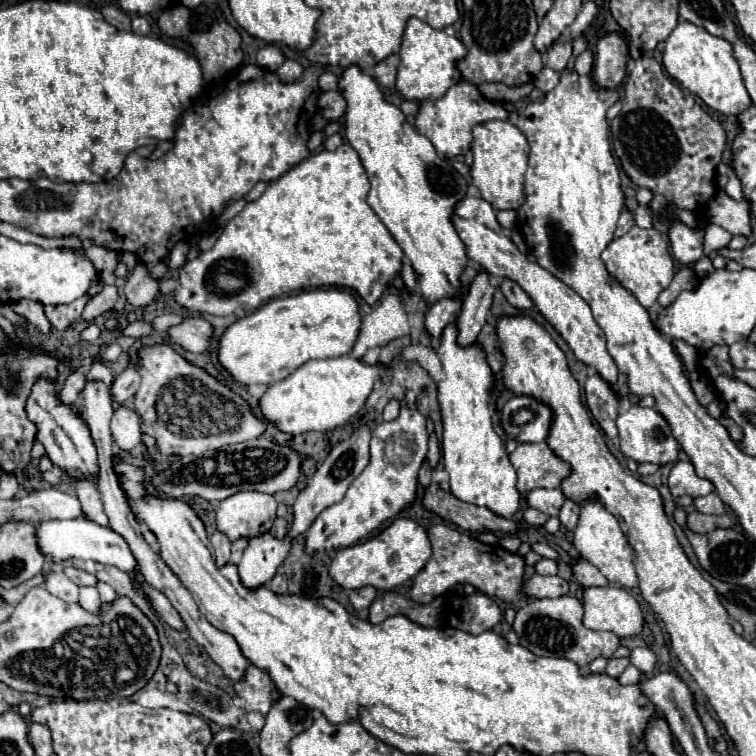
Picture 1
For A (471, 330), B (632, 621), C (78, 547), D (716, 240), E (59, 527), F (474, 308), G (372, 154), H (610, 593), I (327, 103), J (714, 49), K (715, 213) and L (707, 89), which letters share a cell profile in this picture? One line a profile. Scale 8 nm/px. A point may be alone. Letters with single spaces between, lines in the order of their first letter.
A F
B H
C E
D
G
I
J L
K

